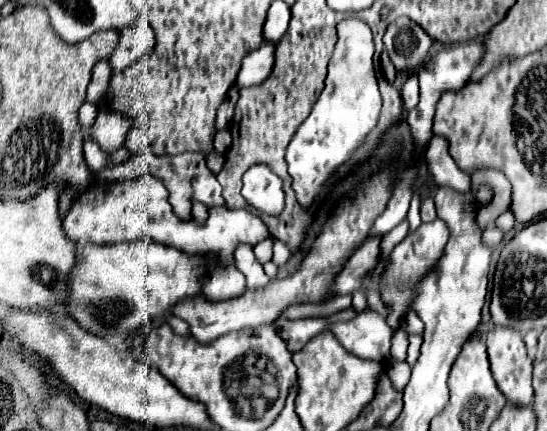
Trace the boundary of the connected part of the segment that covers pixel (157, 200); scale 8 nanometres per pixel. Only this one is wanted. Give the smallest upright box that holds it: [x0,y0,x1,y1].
[63,174,269,300]

